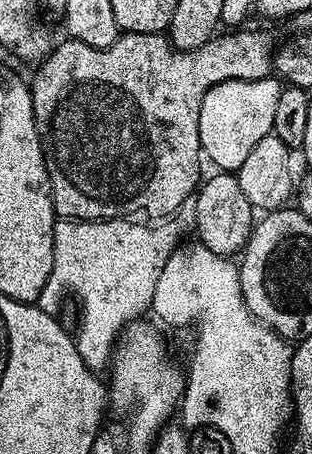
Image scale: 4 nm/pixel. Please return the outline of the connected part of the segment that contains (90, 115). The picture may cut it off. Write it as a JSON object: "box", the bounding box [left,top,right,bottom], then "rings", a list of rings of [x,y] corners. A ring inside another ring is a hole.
{"box":[30,27,278,223],"rings":[[[240,27],[235,31],[224,31],[207,41],[202,47],[185,51],[173,49],[172,42],[164,33],[124,33],[116,38],[115,43],[105,49],[95,49],[81,41],[64,39],[52,52],[35,66],[36,74],[30,77],[32,102],[34,103],[34,119],[38,127],[40,142],[44,148],[44,162],[50,179],[50,195],[57,218],[69,221],[114,221],[117,219],[135,219],[141,223],[159,223],[175,217],[182,203],[195,194],[201,184],[200,136],[198,135],[198,115],[202,111],[202,99],[210,87],[230,79],[262,79],[269,76],[274,69],[274,54],[278,48],[268,33],[260,29]]]}

